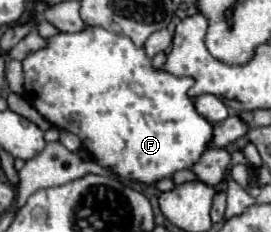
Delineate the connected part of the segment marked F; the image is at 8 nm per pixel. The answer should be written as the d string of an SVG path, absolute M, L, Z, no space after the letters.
M86 26L82 32L78 34L66 34L66 32L60 32L52 38L48 38L48 44L46 48L38 50L38 52L32 52L24 58L24 98L44 116L48 118L58 130L68 130L76 136L80 136L80 140L84 142L84 146L92 152L94 156L94 162L102 164L102 166L108 166L114 174L118 174L120 178L128 178L128 180L136 180L136 182L146 182L146 184L152 184L160 178L170 178L176 170L182 170L182 168L190 168L200 156L202 152L206 150L206 144L208 144L208 138L212 136L212 124L208 120L204 120L196 110L194 110L194 104L192 104L192 98L186 94L188 88L194 84L192 78L176 78L168 72L164 72L162 68L160 70L154 70L152 68L152 60L144 54L144 48L136 48L134 42L126 36L120 36L120 34L114 34L114 32L108 32L104 28L96 28L96 26Z

